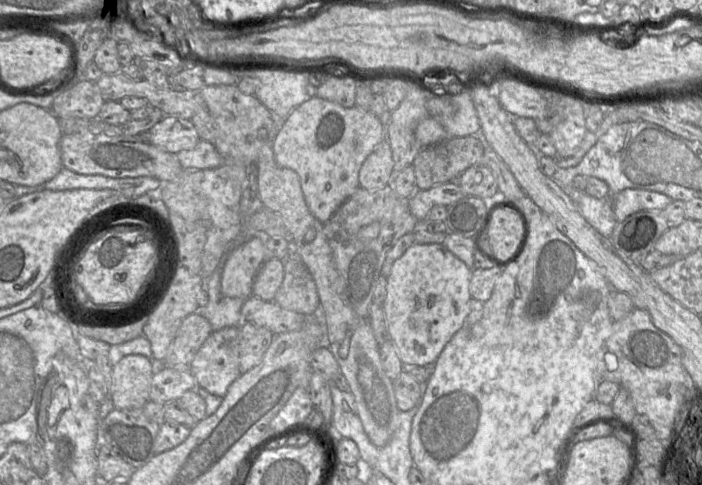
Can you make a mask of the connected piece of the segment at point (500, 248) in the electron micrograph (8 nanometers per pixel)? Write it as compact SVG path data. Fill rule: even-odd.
M496 210L488 228L491 251L500 259L511 257L520 246L524 237L524 225L519 216L512 210Z

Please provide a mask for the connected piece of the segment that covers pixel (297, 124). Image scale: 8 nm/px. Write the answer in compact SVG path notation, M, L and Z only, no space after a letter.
M311 97L294 108L279 123L279 131L273 143L276 163L294 170L300 179L302 192L310 212L322 223L326 223L336 210L359 186L359 171L365 159L386 139L386 127L379 117L369 110L357 106L344 108L334 102Z

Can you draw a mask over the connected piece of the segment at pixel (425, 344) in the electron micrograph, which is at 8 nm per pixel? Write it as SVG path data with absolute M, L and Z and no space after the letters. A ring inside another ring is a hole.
M415 243L393 263L382 307L403 365L433 366L469 314L471 277L472 270L443 243Z

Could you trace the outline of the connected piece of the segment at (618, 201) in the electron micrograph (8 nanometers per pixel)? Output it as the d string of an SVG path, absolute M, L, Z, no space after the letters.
M625 189L612 197L617 222L636 212L662 210L673 201L665 194L642 189Z

